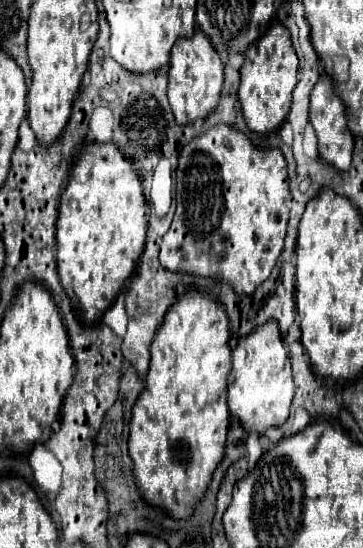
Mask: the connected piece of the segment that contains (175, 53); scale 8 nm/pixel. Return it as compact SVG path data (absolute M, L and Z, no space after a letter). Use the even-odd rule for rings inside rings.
M200 30L190 40L178 40L172 48L172 58L170 58L170 72L168 72L168 100L174 112L176 122L190 124L198 118L210 116L212 110L216 110L220 102L220 90L224 84L224 64Z

